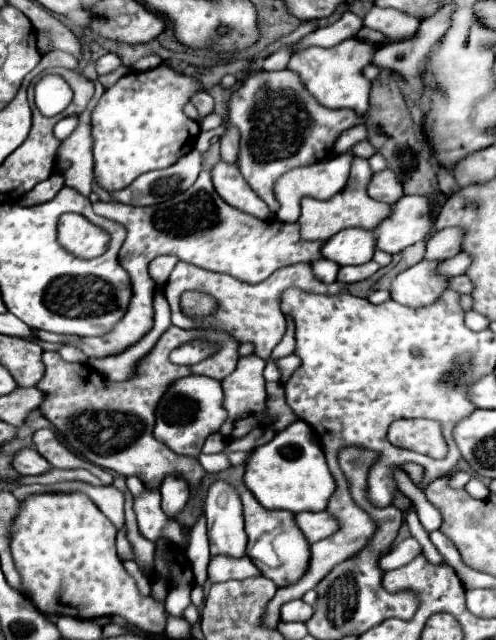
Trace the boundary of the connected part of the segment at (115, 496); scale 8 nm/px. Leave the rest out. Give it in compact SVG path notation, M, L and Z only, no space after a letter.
M61 482L61 484L79 484L79 492L81 494L87 494L95 504L97 508L117 526L121 528L123 522L125 522L125 514L123 514L123 504L125 504L125 498L123 498L123 492L117 490L115 486L89 486L85 482Z

